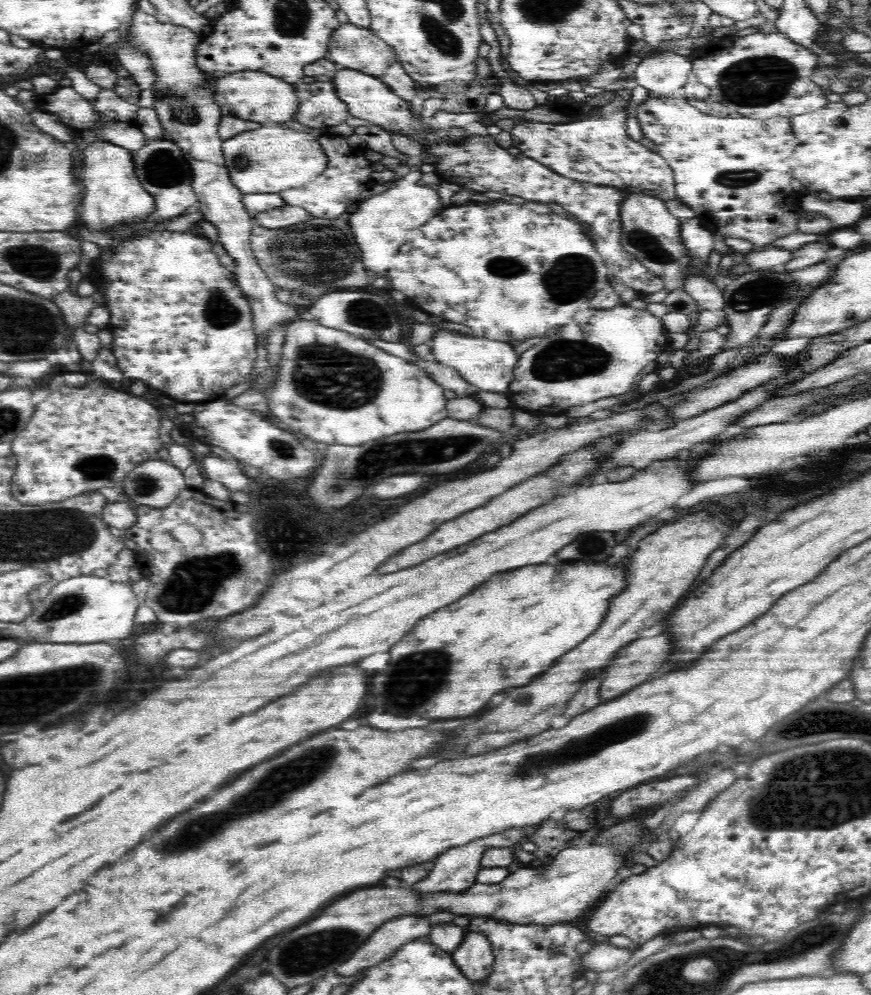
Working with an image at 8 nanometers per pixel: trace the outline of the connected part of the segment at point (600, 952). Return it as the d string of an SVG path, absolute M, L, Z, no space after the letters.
M598 944L582 956L582 968L584 970L594 970L604 972L622 967L632 956L634 949L618 948L609 944Z

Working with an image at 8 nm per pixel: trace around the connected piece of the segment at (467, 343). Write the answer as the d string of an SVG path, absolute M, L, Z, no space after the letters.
M450 330L436 332L436 336L432 338L432 354L440 364L455 368L472 386L478 386L480 390L488 392L508 392L510 382L514 378L512 370L518 362L518 354L506 342L486 340L478 336L462 336Z

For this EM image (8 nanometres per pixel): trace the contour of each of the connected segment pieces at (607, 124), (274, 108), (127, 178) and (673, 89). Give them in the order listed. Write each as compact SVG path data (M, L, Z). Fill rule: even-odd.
M626 88L613 92L614 98L608 104L599 107L591 116L586 116L582 120L568 121L566 123L541 123L528 122L516 124L510 130L513 145L522 154L544 164L547 168L562 174L566 178L578 180L600 186L619 188L621 191L655 196L656 198L667 197L670 200L677 198L675 191L674 174L668 162L660 154L651 152L636 140L632 140L626 131L626 104L630 102L632 91Z
M240 71L226 74L222 78L214 78L212 85L214 84L216 84L216 102L222 108L228 108L232 110L232 114L242 119L252 120L252 122L259 122L261 125L292 122L300 106L296 90L292 88L294 84L288 84L275 76L268 76L262 71Z
M97 139L87 146L84 157L82 187L86 186L84 188L86 192L83 193L86 200L82 200L80 218L88 230L100 232L104 228L112 228L116 224L124 224L154 214L156 210L154 197L144 189L136 175L132 152L120 145Z
M662 52L657 57L643 58L635 70L635 80L648 89L650 94L681 96L688 76L692 74L692 63L688 57Z

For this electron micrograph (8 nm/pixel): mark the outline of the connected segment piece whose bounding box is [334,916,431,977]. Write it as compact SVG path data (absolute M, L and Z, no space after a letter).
M400 916L387 920L352 953L352 956L334 972L342 977L352 976L360 970L374 966L376 962L398 952L399 946L411 940L428 937L430 921L427 916Z

